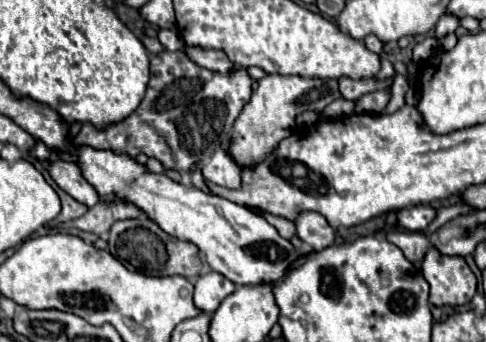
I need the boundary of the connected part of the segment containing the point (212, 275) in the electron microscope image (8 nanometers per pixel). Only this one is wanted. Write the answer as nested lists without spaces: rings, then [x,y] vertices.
[[[208,272],[204,276],[198,278],[196,288],[194,288],[194,306],[200,312],[214,312],[220,302],[234,292],[234,284],[228,282],[228,278],[224,278],[222,274],[216,272]]]

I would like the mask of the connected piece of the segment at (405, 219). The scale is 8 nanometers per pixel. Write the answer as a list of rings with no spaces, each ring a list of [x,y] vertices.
[[[428,204],[404,208],[396,212],[396,226],[406,228],[410,232],[422,232],[436,218],[436,210]]]

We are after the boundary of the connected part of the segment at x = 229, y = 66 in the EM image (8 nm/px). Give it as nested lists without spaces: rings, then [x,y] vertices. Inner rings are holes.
[[[184,46],[184,52],[202,68],[208,68],[212,72],[220,72],[220,74],[228,74],[232,70],[240,70],[240,66],[236,66],[222,50],[202,50],[202,48],[194,48],[194,46]]]

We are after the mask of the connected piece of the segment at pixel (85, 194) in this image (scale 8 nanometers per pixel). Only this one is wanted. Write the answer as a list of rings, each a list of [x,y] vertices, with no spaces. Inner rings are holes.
[[[56,160],[54,164],[48,166],[52,178],[56,184],[68,192],[74,200],[86,204],[86,206],[96,206],[100,202],[100,196],[96,194],[96,188],[86,182],[86,178],[80,174],[80,166],[74,162],[64,162]]]

